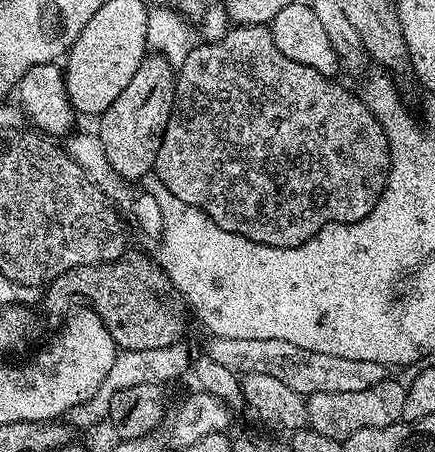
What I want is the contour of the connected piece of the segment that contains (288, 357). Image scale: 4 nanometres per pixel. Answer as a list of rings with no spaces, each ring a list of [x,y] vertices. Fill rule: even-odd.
[[[211,337],[209,341],[208,357],[233,374],[245,376],[261,372],[264,376],[272,376],[288,384],[292,392],[303,396],[316,392],[360,392],[388,378],[388,368],[376,360],[348,360],[344,356],[308,352],[308,348],[296,348],[296,344],[288,344],[288,340],[228,340]]]

